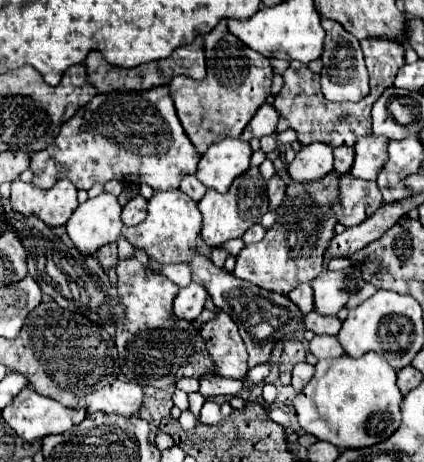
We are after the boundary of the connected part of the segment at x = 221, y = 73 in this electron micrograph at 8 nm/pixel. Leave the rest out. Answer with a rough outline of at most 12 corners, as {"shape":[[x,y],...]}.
{"shape":[[225,21],[203,43],[207,77],[169,83],[199,153],[237,139],[265,103],[269,59]]}

